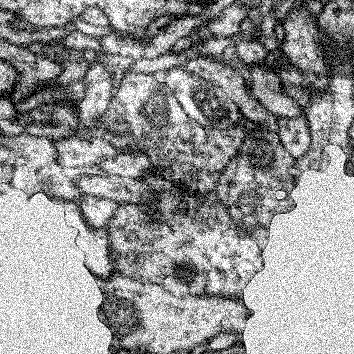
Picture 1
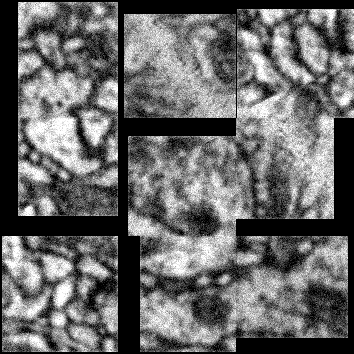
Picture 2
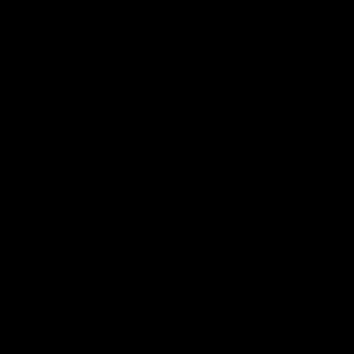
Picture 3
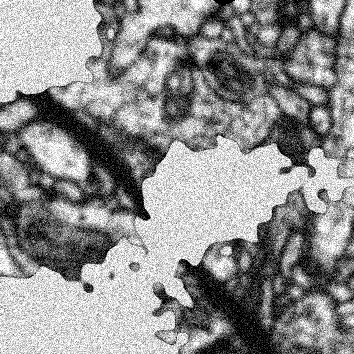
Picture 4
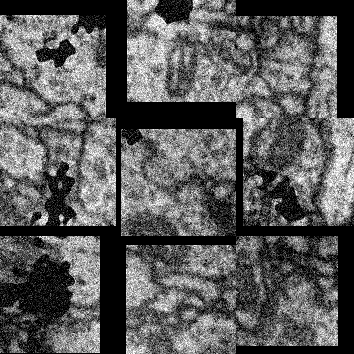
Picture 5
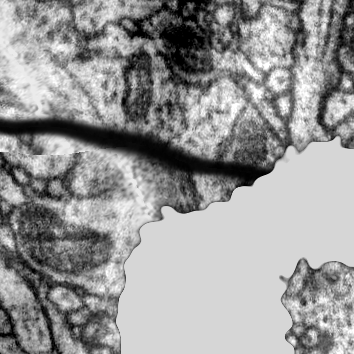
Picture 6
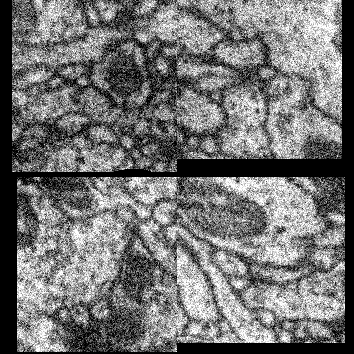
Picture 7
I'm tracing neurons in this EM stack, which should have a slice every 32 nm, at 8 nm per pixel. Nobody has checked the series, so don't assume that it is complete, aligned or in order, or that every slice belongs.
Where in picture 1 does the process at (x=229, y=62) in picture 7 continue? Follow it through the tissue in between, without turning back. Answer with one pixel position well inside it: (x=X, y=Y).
(x=74, y=152)

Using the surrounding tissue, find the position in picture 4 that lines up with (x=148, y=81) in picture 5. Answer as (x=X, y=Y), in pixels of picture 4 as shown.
(x=140, y=113)

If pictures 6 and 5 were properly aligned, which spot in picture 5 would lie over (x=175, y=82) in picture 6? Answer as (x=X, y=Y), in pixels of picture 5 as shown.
(x=217, y=70)

